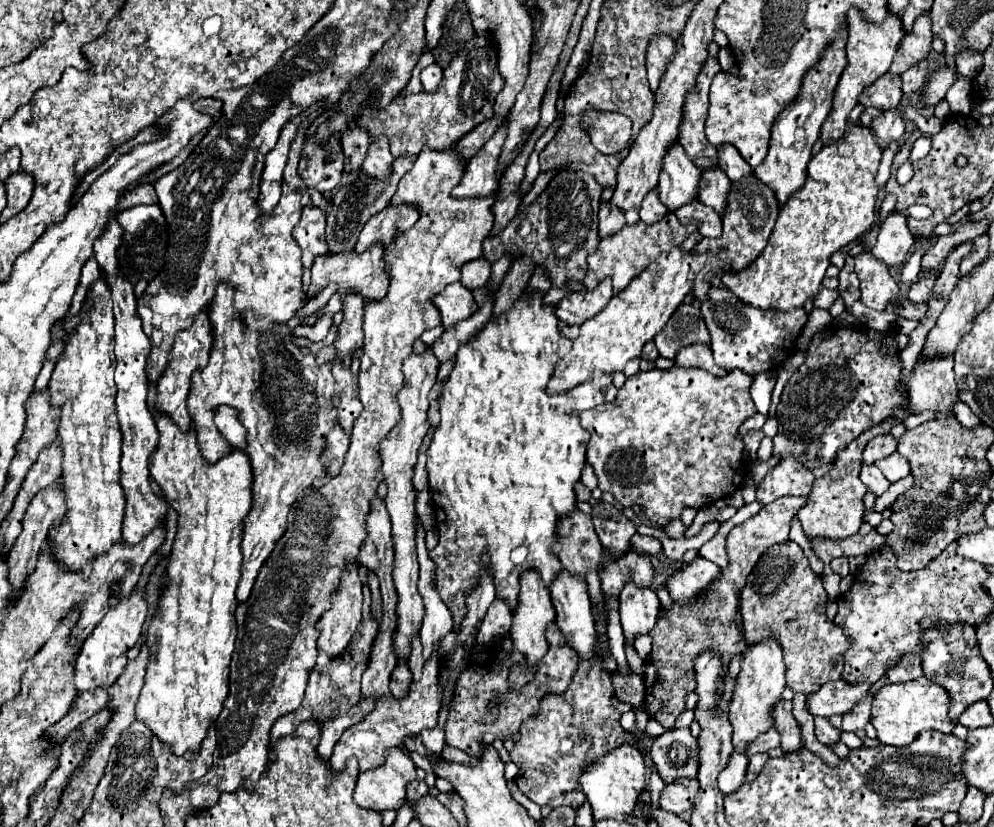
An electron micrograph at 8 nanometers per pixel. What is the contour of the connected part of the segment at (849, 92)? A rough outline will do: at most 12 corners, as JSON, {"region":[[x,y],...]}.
{"region":[[848,14],[848,66],[836,86],[820,140],[846,132],[866,86],[890,70],[900,18],[884,26]]}

